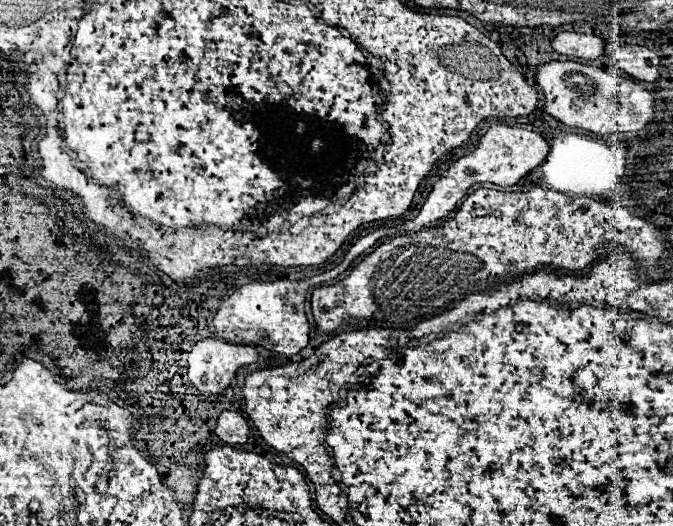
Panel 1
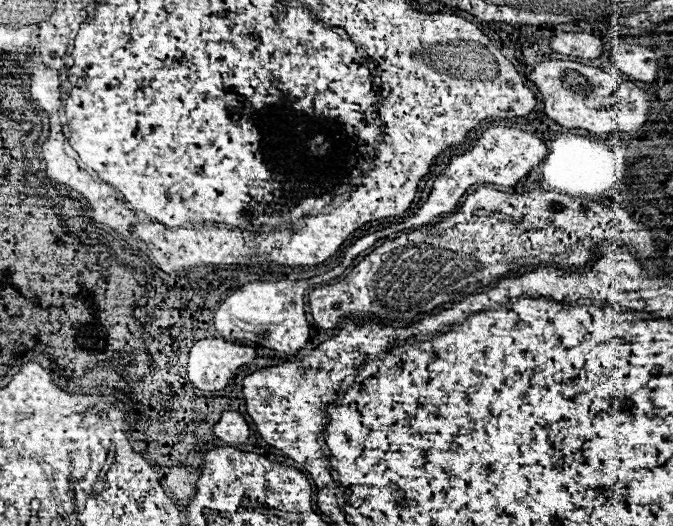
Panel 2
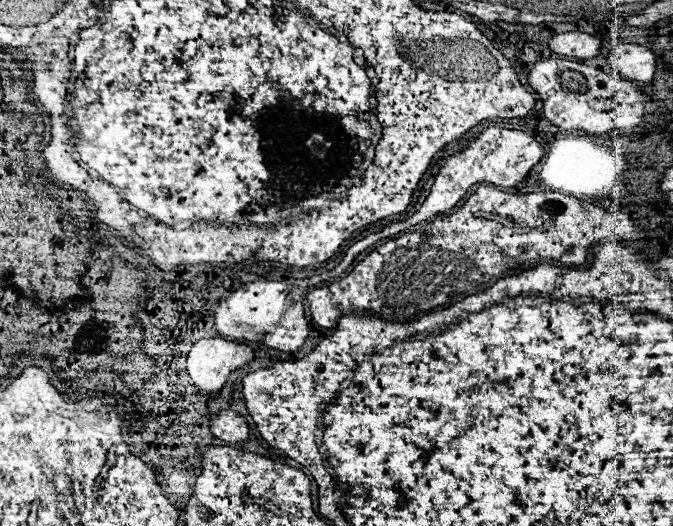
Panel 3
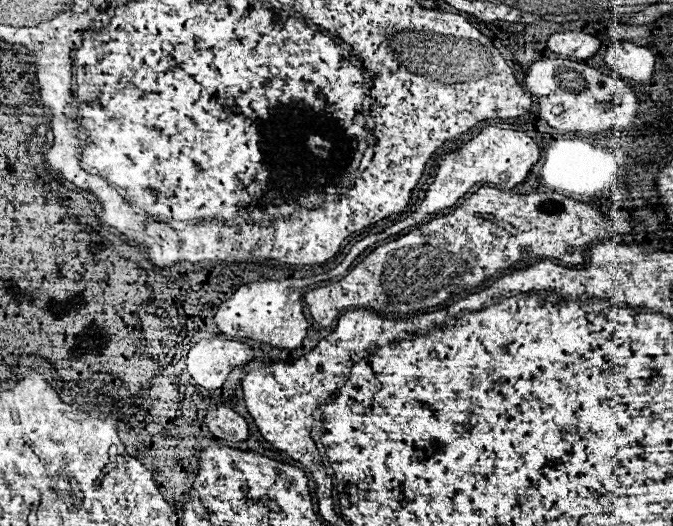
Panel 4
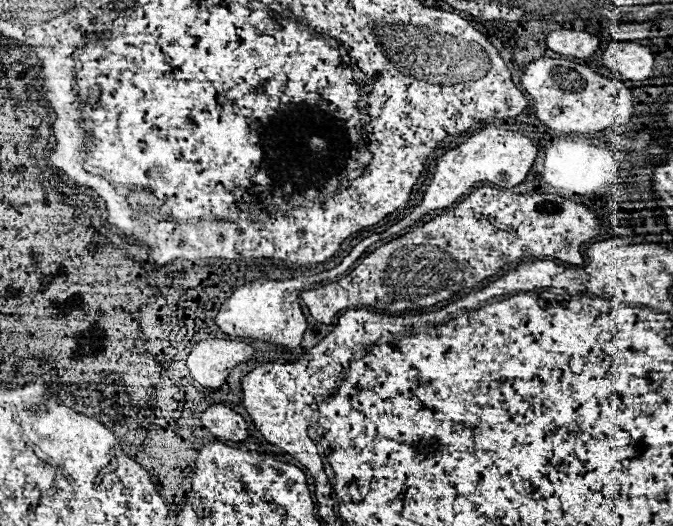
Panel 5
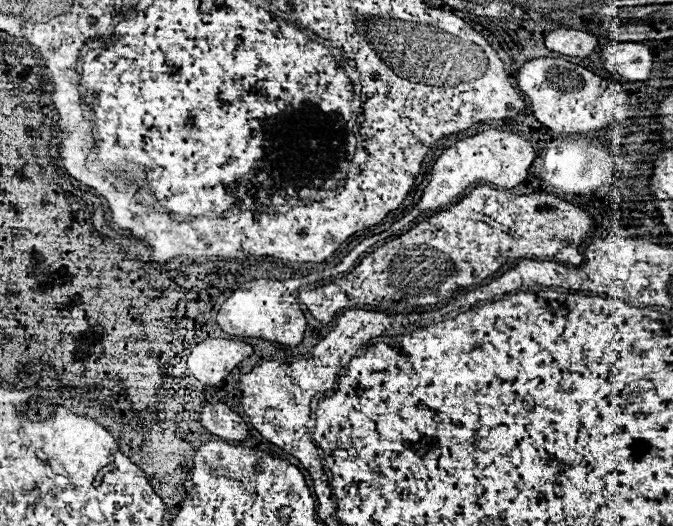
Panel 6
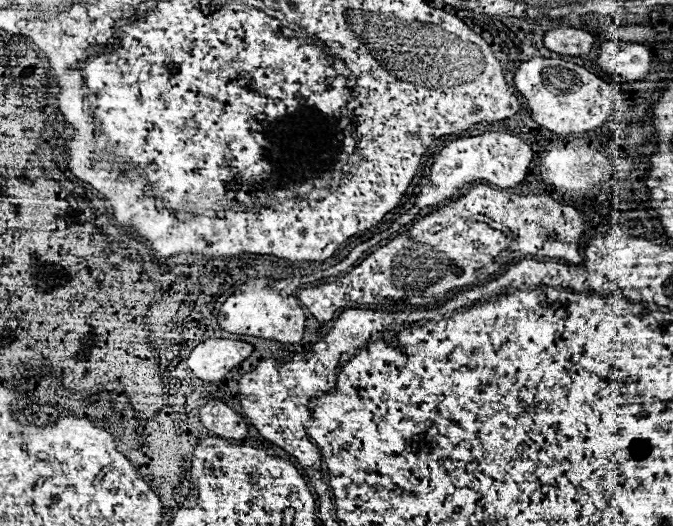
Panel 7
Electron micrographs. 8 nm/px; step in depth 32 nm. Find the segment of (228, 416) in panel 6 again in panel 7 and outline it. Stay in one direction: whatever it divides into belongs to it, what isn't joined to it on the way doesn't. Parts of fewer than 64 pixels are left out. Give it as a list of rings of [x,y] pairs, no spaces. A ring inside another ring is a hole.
[[[210,400],[200,408],[200,420],[202,424],[214,432],[216,436],[228,438],[228,440],[242,440],[246,438],[248,426],[240,414],[236,414],[230,406],[226,406],[220,400]]]

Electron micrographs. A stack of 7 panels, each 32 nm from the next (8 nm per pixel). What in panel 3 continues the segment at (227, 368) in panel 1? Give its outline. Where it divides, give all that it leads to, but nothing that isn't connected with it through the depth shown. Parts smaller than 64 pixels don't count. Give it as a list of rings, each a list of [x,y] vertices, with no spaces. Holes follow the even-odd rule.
[[[204,338],[188,352],[188,374],[202,390],[220,390],[230,372],[254,360],[254,350],[224,338]]]

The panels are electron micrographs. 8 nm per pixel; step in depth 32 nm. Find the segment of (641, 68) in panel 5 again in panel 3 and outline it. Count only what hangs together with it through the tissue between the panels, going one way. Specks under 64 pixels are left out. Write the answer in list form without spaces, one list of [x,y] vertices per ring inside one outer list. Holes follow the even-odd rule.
[[[616,44],[608,54],[608,62],[626,78],[636,82],[650,82],[656,70],[656,56],[652,50],[638,44]]]

